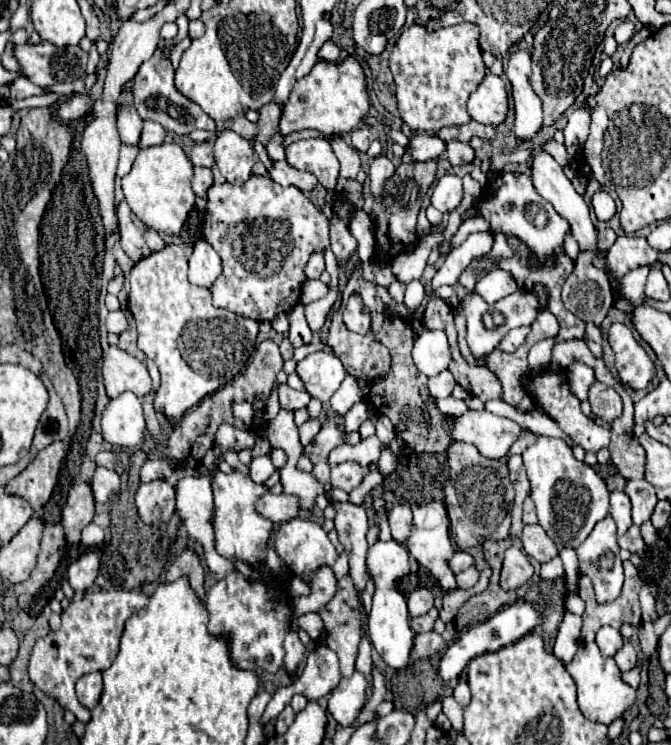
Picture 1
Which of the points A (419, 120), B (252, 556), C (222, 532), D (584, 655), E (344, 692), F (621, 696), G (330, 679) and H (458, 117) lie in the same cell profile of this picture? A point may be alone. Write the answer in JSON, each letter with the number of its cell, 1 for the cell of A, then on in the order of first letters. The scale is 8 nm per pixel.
{"A":1,"B":2,"C":2,"D":3,"E":4,"F":3,"G":5,"H":1}

